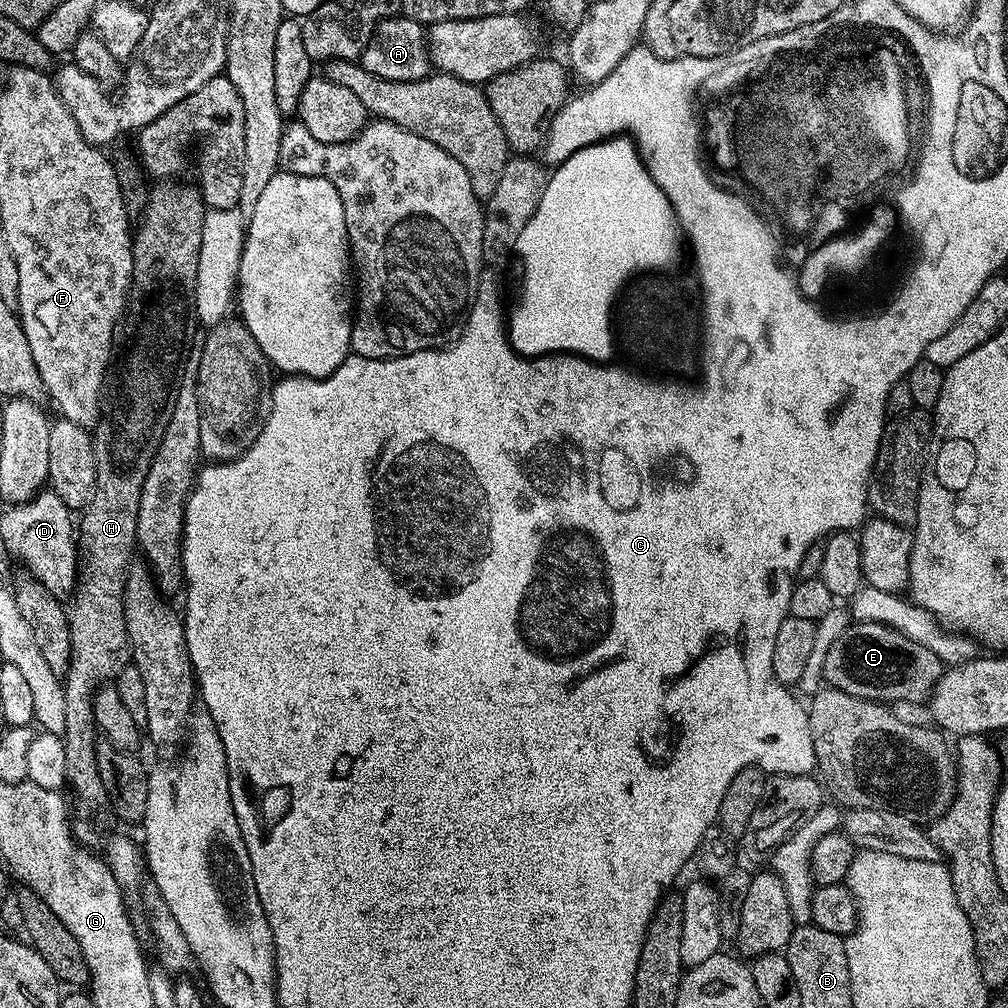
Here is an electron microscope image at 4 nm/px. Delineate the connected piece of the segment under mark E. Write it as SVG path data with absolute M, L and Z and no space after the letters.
M852 622L842 638L830 646L824 678L831 687L851 696L895 706L927 701L945 671L946 665L934 650L926 650L906 634L878 622Z

